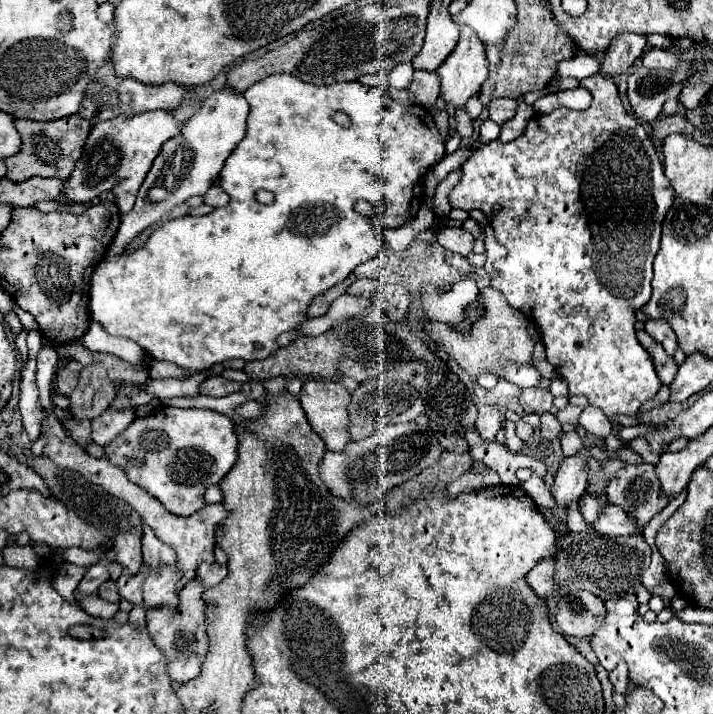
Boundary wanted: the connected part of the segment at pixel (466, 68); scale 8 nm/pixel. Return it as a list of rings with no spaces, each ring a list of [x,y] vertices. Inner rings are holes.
[[[462,30],[454,52],[438,68],[440,96],[454,108],[464,108],[466,102],[480,92],[488,76],[488,62],[478,36]]]

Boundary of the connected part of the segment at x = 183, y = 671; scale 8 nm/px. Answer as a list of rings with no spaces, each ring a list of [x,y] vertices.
[[[200,578],[190,580],[180,590],[180,604],[176,608],[170,606],[156,606],[146,610],[146,626],[148,634],[152,636],[154,644],[164,652],[168,658],[168,676],[174,682],[188,682],[200,674],[200,666],[208,654],[208,634],[206,634],[206,604],[202,600],[206,586]]]

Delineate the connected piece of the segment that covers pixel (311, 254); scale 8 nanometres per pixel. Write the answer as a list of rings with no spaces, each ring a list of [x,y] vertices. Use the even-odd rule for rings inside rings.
[[[272,74],[270,78],[264,78],[256,84],[252,84],[244,92],[244,98],[250,104],[250,112],[248,112],[248,120],[246,120],[248,130],[246,130],[246,136],[242,138],[242,142],[230,154],[230,158],[226,158],[226,164],[224,164],[222,176],[220,176],[220,186],[230,196],[228,206],[214,208],[206,216],[184,216],[184,218],[168,220],[152,232],[152,236],[148,238],[148,242],[142,248],[138,248],[132,254],[118,256],[106,264],[100,264],[92,274],[92,280],[90,280],[92,318],[98,324],[102,324],[102,328],[108,334],[134,340],[146,352],[146,356],[150,356],[152,360],[164,360],[164,362],[172,362],[180,368],[198,370],[198,368],[194,368],[194,364],[210,364],[212,366],[212,364],[220,364],[220,362],[232,360],[232,358],[262,360],[262,358],[272,356],[278,350],[278,342],[276,342],[278,336],[284,332],[296,330],[300,324],[304,324],[308,320],[308,306],[318,294],[330,290],[334,284],[342,282],[356,266],[364,264],[366,260],[370,260],[372,256],[382,252],[384,240],[376,230],[378,224],[382,228],[396,228],[418,214],[418,210],[424,202],[422,176],[434,164],[438,164],[446,154],[444,140],[440,138],[440,134],[436,130],[436,124],[434,124],[430,110],[426,110],[422,106],[404,106],[404,104],[392,100],[384,90],[362,86],[360,82],[314,86],[314,84],[308,84],[308,82],[294,78],[292,74]],[[334,112],[348,114],[350,126],[348,128],[338,126],[332,120]],[[256,190],[270,190],[274,194],[274,202],[270,206],[256,202],[256,198],[254,198]],[[356,200],[372,202],[376,206],[378,216],[370,220],[370,218],[356,214],[352,210]]]

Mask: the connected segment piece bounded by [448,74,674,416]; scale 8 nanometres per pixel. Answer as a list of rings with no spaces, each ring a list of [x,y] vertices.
[[[594,74],[594,76],[580,80],[580,86],[586,88],[594,98],[592,106],[588,110],[570,110],[570,108],[560,106],[560,108],[552,110],[550,114],[534,114],[528,120],[528,126],[522,132],[522,136],[518,136],[516,140],[512,140],[512,142],[494,140],[494,142],[474,150],[470,154],[470,158],[464,162],[462,178],[454,186],[454,190],[450,192],[448,198],[450,198],[452,208],[467,212],[482,210],[490,218],[490,226],[494,230],[496,242],[508,250],[508,254],[504,258],[494,262],[494,268],[498,270],[498,278],[494,278],[490,282],[490,286],[494,290],[502,292],[512,308],[518,308],[522,314],[526,314],[536,324],[540,338],[546,346],[546,360],[568,382],[570,396],[576,396],[576,394],[586,396],[590,400],[590,404],[600,408],[606,416],[612,416],[612,414],[634,416],[644,402],[648,402],[656,396],[656,392],[660,390],[660,378],[654,370],[652,356],[646,352],[646,348],[642,348],[642,344],[636,338],[636,330],[634,330],[636,316],[634,316],[634,310],[630,308],[630,304],[644,304],[642,298],[638,298],[638,296],[650,296],[652,262],[654,262],[654,256],[658,252],[660,234],[662,234],[660,224],[662,224],[670,204],[674,202],[674,190],[670,188],[670,182],[666,180],[666,176],[662,172],[658,152],[656,152],[646,128],[624,110],[616,84],[610,78]]]

